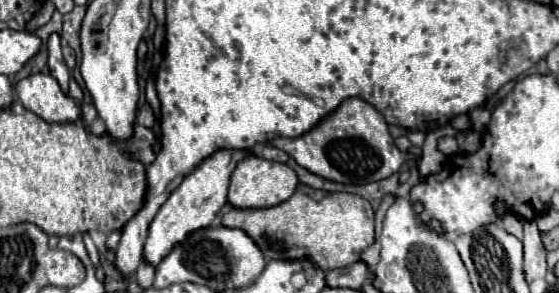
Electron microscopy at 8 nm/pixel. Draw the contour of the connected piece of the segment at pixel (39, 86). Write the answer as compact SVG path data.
M36 73L16 83L20 103L50 123L72 123L80 119L80 107L62 93L52 75Z

